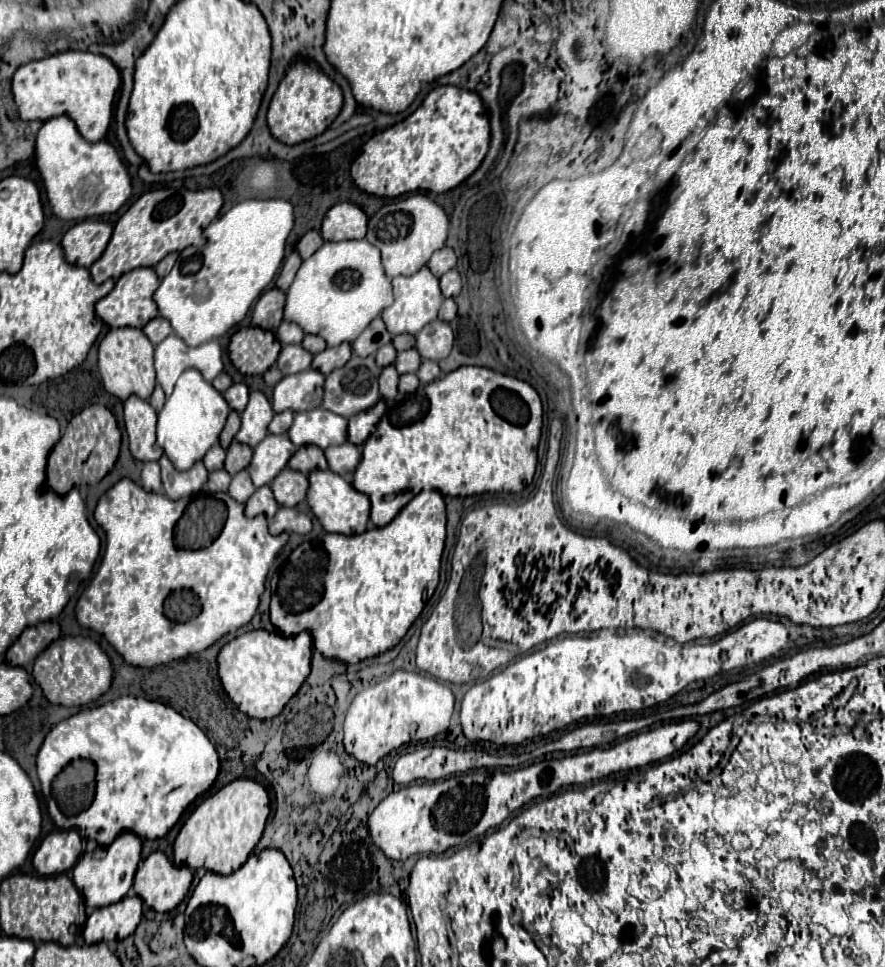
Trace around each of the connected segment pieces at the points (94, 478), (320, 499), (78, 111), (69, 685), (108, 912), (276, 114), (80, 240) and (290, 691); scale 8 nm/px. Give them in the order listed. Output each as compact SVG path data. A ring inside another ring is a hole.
M89 405L69 421L65 435L53 447L47 461L47 481L55 493L63 495L71 487L101 481L115 465L121 447L121 433L113 413L105 405Z
M313 471L309 473L309 493L307 493L307 503L315 517L321 521L323 529L329 533L365 533L369 527L369 511L371 503L369 497L353 489L341 475L333 471Z
M61 51L39 61L31 61L27 65L21 65L13 77L15 105L23 121L47 121L57 115L67 115L77 123L79 133L87 141L101 141L105 137L111 125L113 101L119 87L121 87L121 73L115 67L115 63L103 55L95 55L89 51Z
M62 637L47 647L33 665L33 681L43 689L45 697L57 705L85 705L101 697L111 687L111 661L101 647L89 637Z
M127 895L119 903L95 909L85 923L85 943L111 943L129 937L143 915L143 901L137 895Z
M297 59L285 73L277 93L271 99L267 125L275 139L279 139L285 145L295 145L321 135L335 121L341 107L343 107L341 87L335 81L331 81L315 61Z
M87 219L73 225L63 235L63 241L61 241L67 261L71 265L91 267L105 251L111 239L111 233L113 233L113 225L107 221Z
M263 629L243 633L219 651L217 663L223 689L245 715L255 719L273 719L307 679L311 671L311 647L313 639L309 631L301 631L293 637Z

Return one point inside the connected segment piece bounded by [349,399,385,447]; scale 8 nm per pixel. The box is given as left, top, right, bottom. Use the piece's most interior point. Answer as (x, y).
(361, 425)

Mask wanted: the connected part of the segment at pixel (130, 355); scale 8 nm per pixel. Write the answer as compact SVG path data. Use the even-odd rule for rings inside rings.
M133 327L111 329L99 345L99 373L105 389L123 401L129 395L149 399L155 387L153 351L155 351L153 343L147 339L147 335L141 329L133 329Z

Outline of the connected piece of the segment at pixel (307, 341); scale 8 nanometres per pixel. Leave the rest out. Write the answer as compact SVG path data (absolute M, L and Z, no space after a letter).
M307 335L305 339L303 339L303 343L301 343L309 353L321 353L325 347L327 347L327 343L325 343L325 339L321 339L319 335Z

